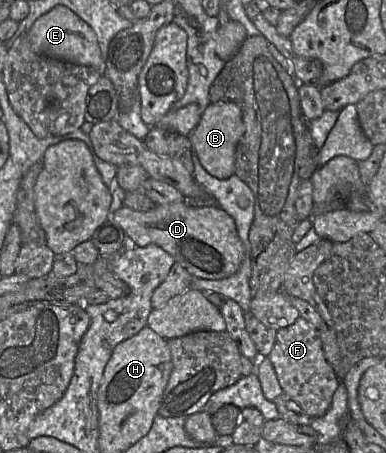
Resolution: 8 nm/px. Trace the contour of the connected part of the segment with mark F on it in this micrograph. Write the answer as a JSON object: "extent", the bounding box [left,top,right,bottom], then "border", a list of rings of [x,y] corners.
{"extent":[268,316,342,418],"border":[[[299,316],[292,325],[277,330],[275,343],[268,358],[274,366],[283,391],[311,418],[324,416],[342,381],[325,358],[319,330]]]}

